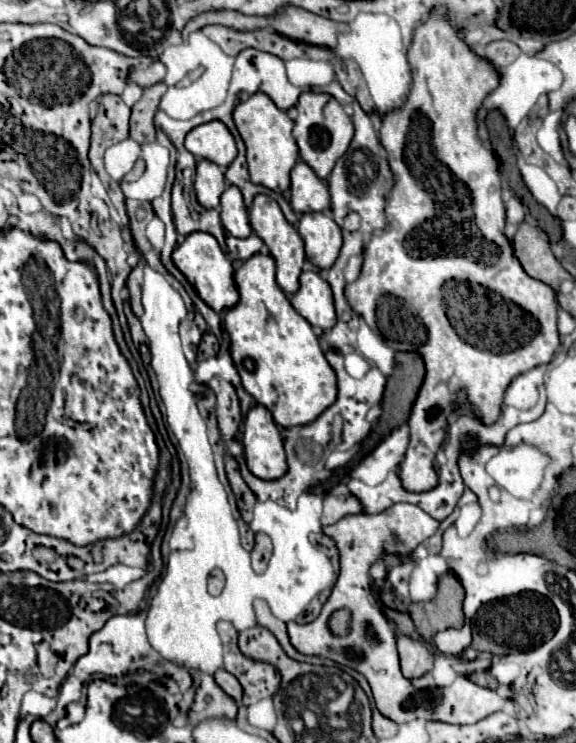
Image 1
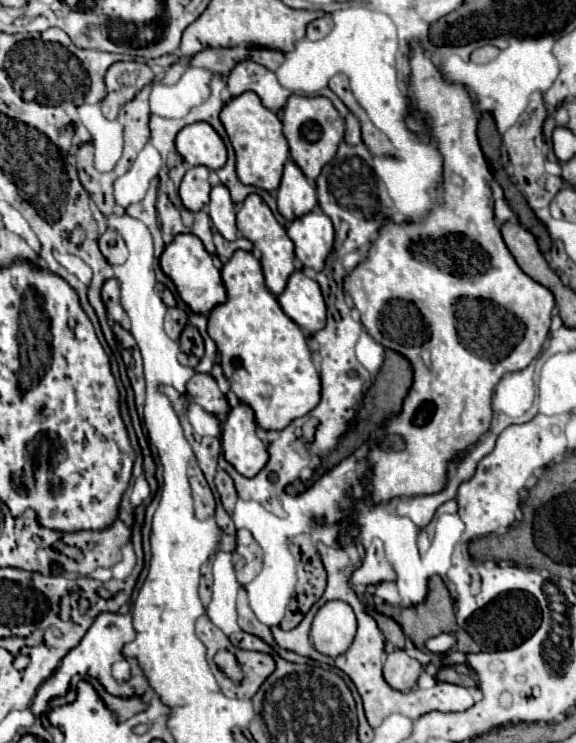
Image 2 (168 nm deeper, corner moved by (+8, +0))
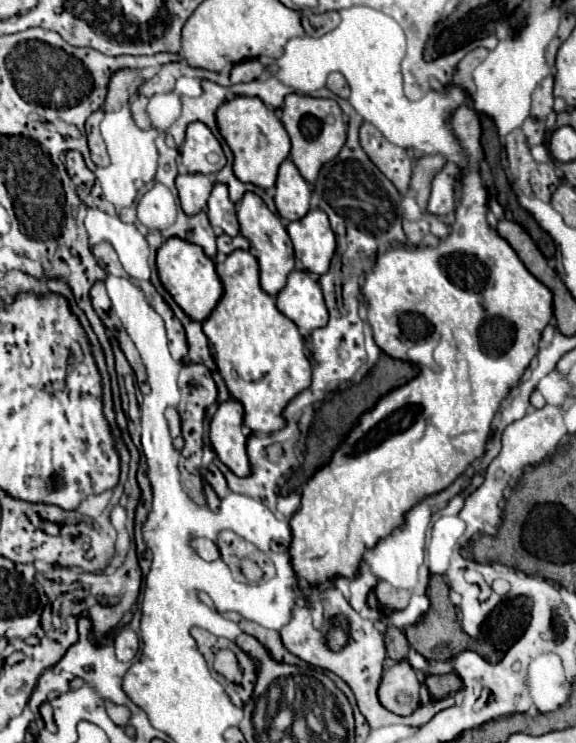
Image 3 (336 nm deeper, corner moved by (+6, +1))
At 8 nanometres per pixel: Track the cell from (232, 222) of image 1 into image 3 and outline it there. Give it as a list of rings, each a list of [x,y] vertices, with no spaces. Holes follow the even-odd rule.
[[[215,183],[211,197],[209,197],[209,221],[213,227],[221,229],[223,233],[227,233],[229,237],[239,235],[239,223],[235,217],[235,205],[229,199],[229,191],[227,185],[223,183]]]

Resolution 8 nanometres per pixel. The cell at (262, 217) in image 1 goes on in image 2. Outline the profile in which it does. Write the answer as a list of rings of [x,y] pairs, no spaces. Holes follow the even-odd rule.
[[[249,194],[241,206],[241,210],[237,212],[237,228],[241,232],[243,238],[251,240],[253,246],[259,250],[261,254],[261,266],[263,266],[263,274],[265,274],[265,286],[271,294],[279,296],[285,286],[287,286],[287,278],[293,274],[295,266],[295,254],[293,254],[293,242],[287,236],[285,228],[275,220],[273,212],[269,210],[269,206],[261,200],[259,194]]]

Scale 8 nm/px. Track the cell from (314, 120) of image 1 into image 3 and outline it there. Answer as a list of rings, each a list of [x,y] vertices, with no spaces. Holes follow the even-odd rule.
[[[291,93],[285,97],[285,107],[283,107],[283,125],[291,137],[291,161],[301,169],[301,175],[305,181],[313,183],[317,179],[319,169],[337,157],[339,149],[345,143],[345,121],[343,121],[343,111],[333,99],[315,99],[307,95],[297,95]]]

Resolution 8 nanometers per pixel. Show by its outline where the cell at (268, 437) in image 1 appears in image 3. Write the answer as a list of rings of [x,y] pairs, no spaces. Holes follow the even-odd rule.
[[[231,399],[227,403],[221,403],[211,419],[209,429],[211,447],[237,477],[247,477],[251,473],[247,437],[243,435],[243,415],[245,409],[239,401]]]

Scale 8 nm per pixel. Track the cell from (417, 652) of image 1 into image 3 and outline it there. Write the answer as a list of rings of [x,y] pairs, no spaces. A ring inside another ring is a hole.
[[[407,659],[397,661],[393,667],[389,667],[383,673],[379,697],[381,697],[381,703],[397,715],[409,715],[409,713],[413,713],[413,709],[417,709],[417,705],[419,705],[419,679]],[[399,695],[407,695],[407,697],[411,697],[411,701],[399,703],[397,701]]]

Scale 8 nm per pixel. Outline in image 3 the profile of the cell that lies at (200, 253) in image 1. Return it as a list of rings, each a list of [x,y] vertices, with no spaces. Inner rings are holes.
[[[171,237],[157,251],[157,269],[161,283],[173,295],[177,305],[185,313],[189,313],[191,319],[203,323],[223,295],[223,283],[215,273],[215,263],[205,255],[205,251],[195,243],[189,243],[179,237]]]

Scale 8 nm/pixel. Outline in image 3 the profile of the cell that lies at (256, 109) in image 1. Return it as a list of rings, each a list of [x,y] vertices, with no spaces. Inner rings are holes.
[[[235,97],[225,101],[217,111],[217,125],[227,145],[235,155],[233,171],[239,181],[253,183],[257,187],[273,187],[277,181],[279,165],[289,157],[289,135],[283,123],[259,97]]]

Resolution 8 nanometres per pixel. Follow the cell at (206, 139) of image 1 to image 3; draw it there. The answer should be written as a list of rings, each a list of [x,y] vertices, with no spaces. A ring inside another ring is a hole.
[[[191,123],[187,127],[181,159],[189,173],[217,173],[225,167],[225,153],[205,123]]]

